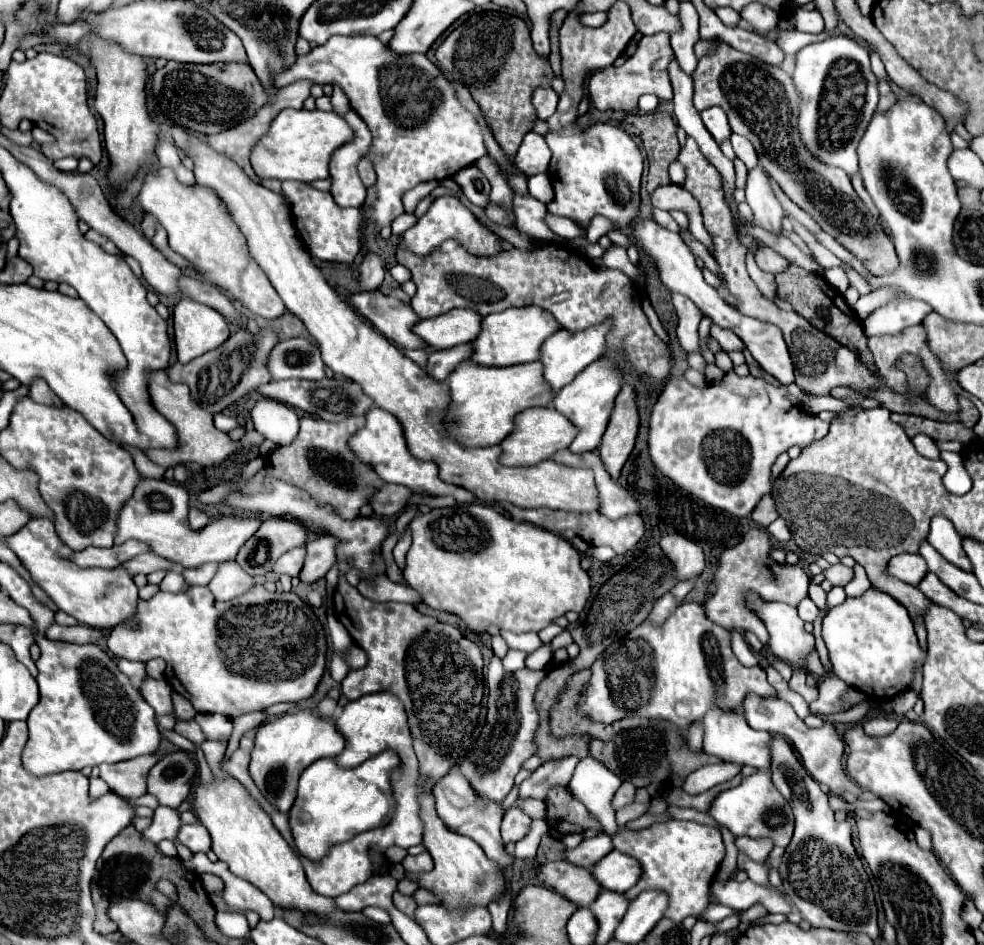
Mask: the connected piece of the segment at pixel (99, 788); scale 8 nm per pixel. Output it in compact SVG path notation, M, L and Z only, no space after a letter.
M91 778L89 796L91 796L91 798L101 798L103 794L107 794L107 784L105 784L101 778Z

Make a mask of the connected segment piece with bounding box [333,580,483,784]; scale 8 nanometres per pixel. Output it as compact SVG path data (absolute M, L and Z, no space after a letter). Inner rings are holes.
M345 580L339 582L333 600L337 618L343 620L353 642L367 654L367 666L345 676L341 694L347 700L387 690L395 694L407 712L421 778L437 784L437 778L457 766L473 742L483 698L483 658L479 648L463 638L457 628L419 614L415 606L371 602Z

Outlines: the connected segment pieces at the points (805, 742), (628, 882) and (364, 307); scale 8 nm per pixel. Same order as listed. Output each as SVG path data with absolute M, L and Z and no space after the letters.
M749 694L743 706L745 706L745 720L753 730L765 730L769 734L779 734L795 746L795 750L801 754L801 762L805 770L809 772L813 780L817 780L819 784L827 784L829 790L837 796L843 796L845 792L851 792L855 796L861 794L861 788L853 780L849 780L841 768L841 756L843 756L845 744L829 720L825 720L823 726L819 728L807 728L803 720L795 714L789 702L777 700L777 698L759 698L755 694Z
M613 850L591 868L591 874L601 888L623 894L641 878L641 866L631 856Z
M379 290L361 292L347 298L353 310L363 316L385 338L393 340L401 348L425 348L423 342L411 332L411 326L419 322L411 306L399 302L393 296L385 296Z

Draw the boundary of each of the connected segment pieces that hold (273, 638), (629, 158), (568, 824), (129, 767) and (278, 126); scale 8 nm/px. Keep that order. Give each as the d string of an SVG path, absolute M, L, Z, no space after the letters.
M189 586L185 592L177 592L177 594L171 594L171 592L159 592L155 594L151 600L139 600L139 606L137 606L137 630L131 630L129 626L117 626L111 630L109 638L107 638L107 646L111 650L113 656L121 656L121 658L127 658L127 660L137 660L137 662L147 662L151 658L163 658L167 660L167 664L171 664L177 680L183 684L183 688L187 690L189 694L189 702L193 704L193 708L199 712L199 714L221 714L221 716L227 716L227 718L237 718L241 714L247 714L247 712L255 712L255 710L265 710L273 704L279 704L279 702L301 702L309 696L313 696L321 676L323 676L323 670L325 670L325 654L327 654L327 642L325 642L325 632L323 632L323 626L321 626L321 634L319 634L319 620L317 616L311 612L311 606L305 604L297 594L293 592L269 592L265 590L263 586L253 586L251 590L247 590L245 594L233 598L233 600L227 600L227 602L219 602L213 598L213 594L205 588L205 586Z
M575 120L559 132L549 132L545 140L553 152L547 174L555 198L547 204L549 214L569 218L583 228L589 226L593 216L605 216L621 226L637 218L643 156L625 130L603 122L581 128Z
M553 788L545 804L547 804L547 822L561 834L585 832L589 828L601 830L601 826L593 820L587 808L579 800L575 800L567 788Z
M155 754L139 756L117 764L101 764L99 770L101 770L101 778L109 784L109 788L115 794L121 794L127 798L139 798L147 792L145 780L157 760L159 758Z
M283 110L271 122L265 136L253 146L251 166L259 178L277 178L277 180L297 180L313 182L329 178L329 158L335 148L345 144L353 136L347 122L335 112L323 110Z

